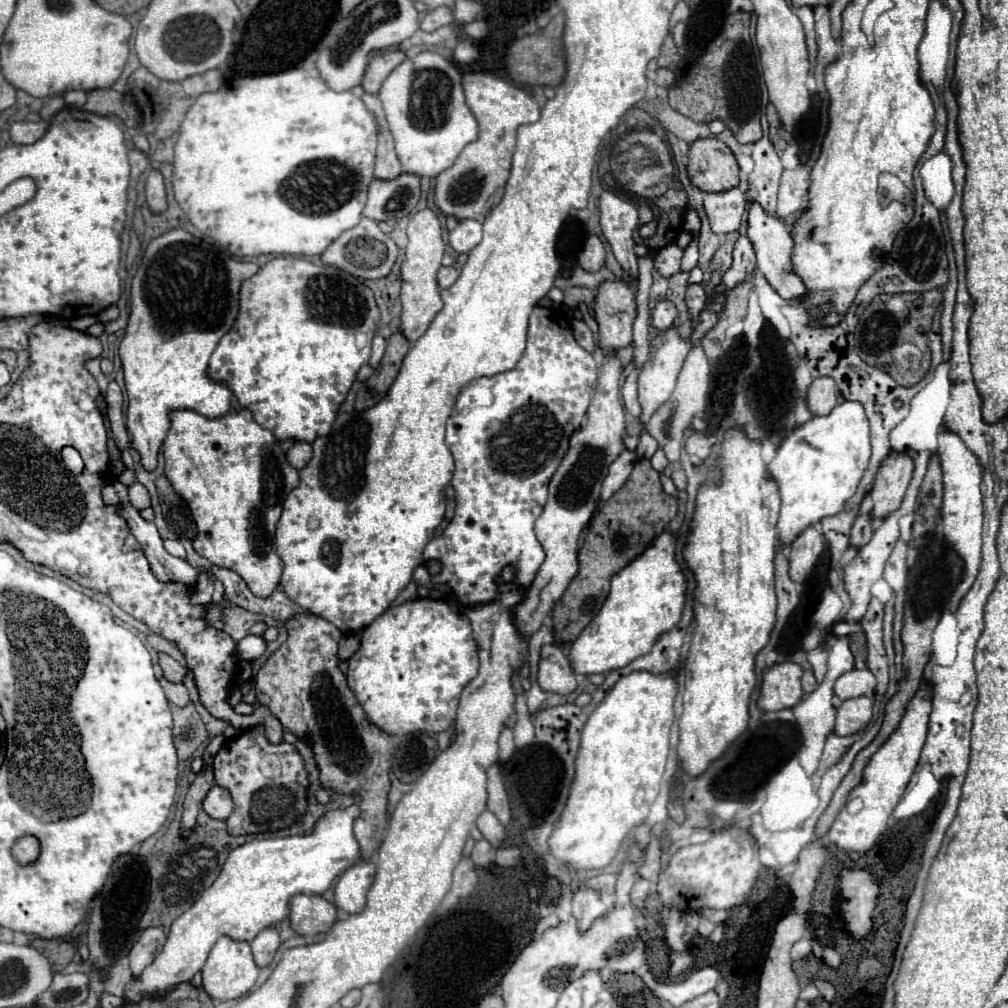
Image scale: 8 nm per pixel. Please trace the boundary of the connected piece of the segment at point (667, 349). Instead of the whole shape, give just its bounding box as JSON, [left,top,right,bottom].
[638,328,690,424]

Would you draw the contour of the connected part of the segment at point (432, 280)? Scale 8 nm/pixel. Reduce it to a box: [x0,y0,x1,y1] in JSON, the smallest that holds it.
[400,210,444,344]

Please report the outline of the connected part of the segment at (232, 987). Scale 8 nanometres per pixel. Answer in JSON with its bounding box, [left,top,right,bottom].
[202,936,260,1000]

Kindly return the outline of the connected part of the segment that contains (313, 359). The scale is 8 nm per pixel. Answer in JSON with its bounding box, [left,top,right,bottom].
[208,256,380,444]

